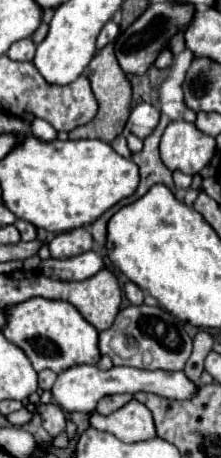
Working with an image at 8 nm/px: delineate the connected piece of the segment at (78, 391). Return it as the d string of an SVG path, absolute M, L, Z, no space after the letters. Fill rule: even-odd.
M76 365L66 369L64 373L58 375L54 387L52 387L52 397L54 401L68 413L74 411L84 411L90 413L96 409L96 403L114 393L154 393L166 399L190 399L196 393L196 385L182 373L182 371L144 371L144 369L134 369L134 367L112 367L110 371L102 371L96 365Z

